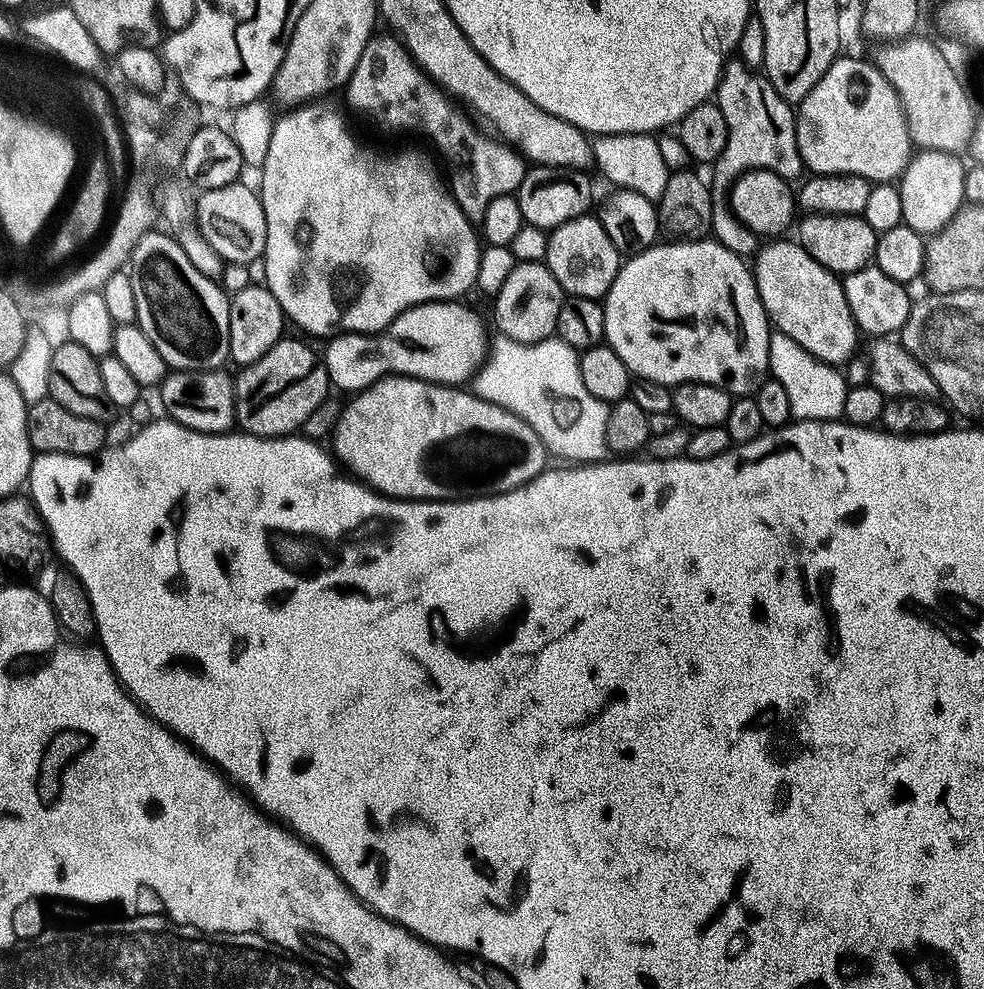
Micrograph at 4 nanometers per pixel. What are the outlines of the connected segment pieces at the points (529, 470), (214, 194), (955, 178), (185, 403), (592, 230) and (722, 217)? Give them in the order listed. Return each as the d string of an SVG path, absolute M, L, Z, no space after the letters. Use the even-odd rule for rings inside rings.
M389 374L383 380L371 384L363 392L355 393L349 399L352 401L348 405L343 405L340 419L330 436L331 451L334 453L335 459L358 480L376 492L398 500L466 500L478 496L494 496L497 492L509 492L515 488L521 488L523 484L530 483L535 476L539 476L549 467L550 453L548 448L542 442L539 434L521 416L516 416L502 406L491 404L489 400L477 396L475 391L463 392L464 390L460 386L432 384L428 380L415 380L413 376Z
M244 182L222 186L218 190L201 191L194 204L194 220L201 234L220 255L220 259L230 264L251 265L264 255L266 246L266 216L255 187L247 188Z
M920 150L913 155L907 166L904 168L903 176L899 177L898 187L902 198L903 223L908 224L915 232L931 234L942 230L950 218L959 212L964 199L964 170L965 165L960 164L961 157L950 152L939 152L938 150Z
M179 370L169 371L168 375L158 385L160 400L164 403L164 408L169 417L177 424L186 426L195 432L211 432L213 434L223 434L236 424L236 385L231 375L227 376L227 371L217 370L215 372L181 372Z
M589 214L570 222L562 222L562 226L548 232L543 263L548 265L550 274L558 278L567 295L600 300L608 293L614 278L620 272L622 254L603 229L599 215Z
M739 58L729 59L720 75L720 84L714 93L714 102L726 118L726 150L711 165L710 187L712 190L712 230L711 235L726 250L736 256L748 258L757 251L758 237L732 212L732 206L726 190L744 172L756 168L770 170L783 180L795 181L799 172L805 171L802 158L798 154L796 137L796 113L793 105L783 100L774 90L768 77L759 71L745 66ZM749 255L749 256L748 256Z

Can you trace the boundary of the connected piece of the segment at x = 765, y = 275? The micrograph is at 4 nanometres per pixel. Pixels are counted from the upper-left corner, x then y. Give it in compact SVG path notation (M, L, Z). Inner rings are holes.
M776 238L771 242L764 242L759 245L758 251L755 253L754 261L751 265L752 277L756 279L756 289L758 290L758 298L762 302L762 306L766 310L771 327L777 332L786 334L786 338L794 338L794 342L798 342L798 346L802 346L802 350L806 350L814 358L818 358L822 362L827 364L834 364L837 366L843 366L848 360L854 356L857 351L856 348L856 336L858 337L858 329L854 318L850 314L850 306L846 302L846 294L844 293L844 285L838 279L837 273L826 270L826 266L822 266L818 262L814 262L814 258L810 258L810 254L806 254L806 250L795 240L784 240L788 238Z

